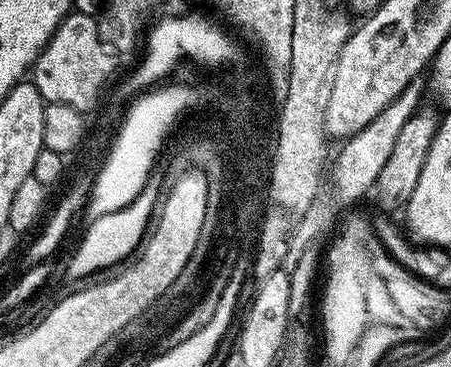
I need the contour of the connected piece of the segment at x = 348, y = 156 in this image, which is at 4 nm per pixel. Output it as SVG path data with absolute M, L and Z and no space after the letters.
M417 78L412 81L392 104L388 104L388 107L380 112L379 116L374 117L365 128L351 135L341 145L343 148L335 160L332 170L334 182L332 190L338 204L339 202L352 204L373 189L374 182L379 178L380 169L384 168L384 164L388 162L388 158L392 154L393 145L396 144L401 129L421 107L422 90L424 94L424 84L421 79Z

